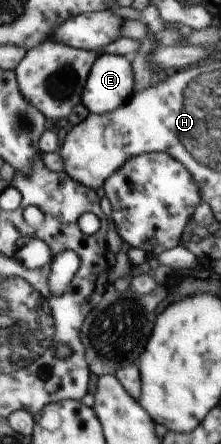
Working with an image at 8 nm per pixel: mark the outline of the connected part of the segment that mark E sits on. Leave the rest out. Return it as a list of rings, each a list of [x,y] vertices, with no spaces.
[[[103,53],[91,67],[81,103],[90,113],[104,115],[123,106],[134,93],[132,61],[123,55]]]

